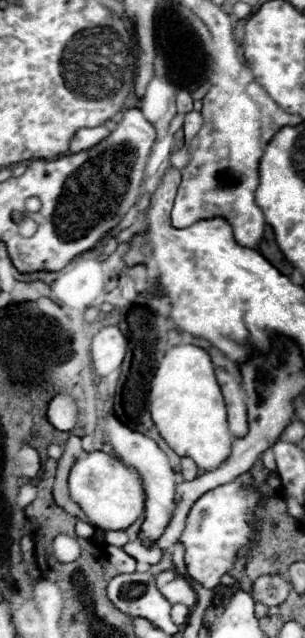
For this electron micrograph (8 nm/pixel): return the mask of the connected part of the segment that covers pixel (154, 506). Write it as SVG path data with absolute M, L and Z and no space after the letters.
M109 410L107 420L105 420L105 432L109 438L109 444L113 448L113 452L117 454L117 458L121 458L127 466L135 468L143 480L143 488L145 488L145 522L141 526L141 534L139 538L149 544L155 542L165 526L169 524L173 510L175 510L175 472L169 464L169 458L165 456L165 452L157 446L155 440L151 440L145 434L139 434L135 430L131 430L129 426L125 426L123 422L119 422L119 418L115 416L113 410Z

